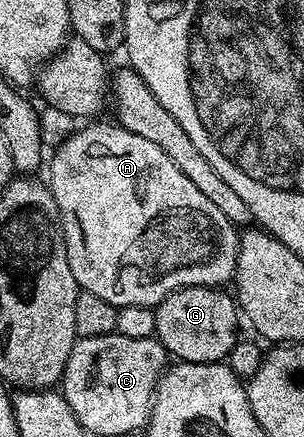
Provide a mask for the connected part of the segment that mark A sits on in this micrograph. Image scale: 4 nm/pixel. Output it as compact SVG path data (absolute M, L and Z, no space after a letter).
M91 122L88 128L83 128L80 132L75 132L59 149L55 152L55 157L50 157L49 168L51 164L51 180L49 179L49 187L53 198L57 202L57 210L63 219L63 236L67 240L67 257L69 258L69 270L73 270L73 278L79 283L82 291L89 294L97 294L97 298L105 298L105 302L109 302L115 308L121 309L125 306L145 306L146 308L155 308L169 294L179 292L182 288L223 288L230 285L235 279L235 267L237 266L237 254L239 253L239 237L240 229L236 225L229 222L229 218L225 218L225 214L221 214L221 210L217 210L217 206L213 206L213 202L209 202L209 198L205 198L205 194L201 194L201 190L197 190L197 186L193 186L193 182L189 182L189 178L185 178L185 174L181 174L181 170L177 170L177 166L173 166L173 161L169 158L169 154L165 154L165 150L161 150L161 146L157 146L157 142L148 142L145 138L141 138L141 134L133 134L127 128L119 127L118 123L111 124L95 124L99 122Z

